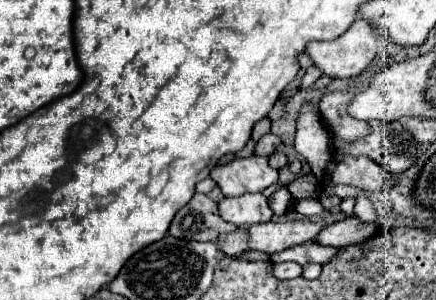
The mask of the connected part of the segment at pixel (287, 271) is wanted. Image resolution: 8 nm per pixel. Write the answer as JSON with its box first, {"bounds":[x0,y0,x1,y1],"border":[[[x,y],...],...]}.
{"bounds":[270,263,302,279],"border":[[[270,263],[270,265],[278,279],[296,279],[302,275],[302,267],[298,263]]]}

